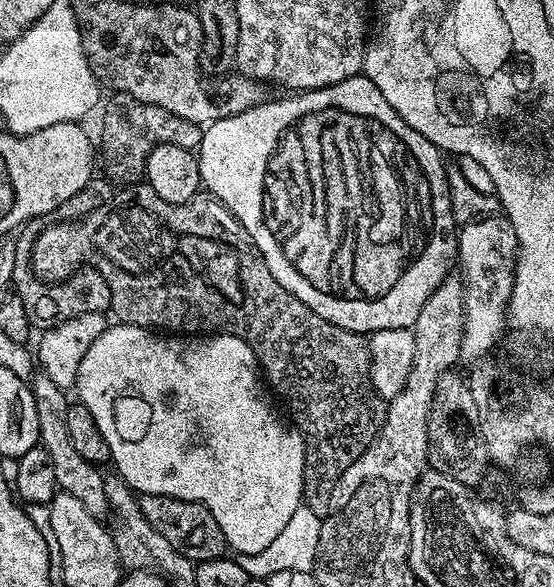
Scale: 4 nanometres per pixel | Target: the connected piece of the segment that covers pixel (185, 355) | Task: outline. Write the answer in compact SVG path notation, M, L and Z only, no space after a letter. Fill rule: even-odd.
M121 324L107 325L105 332L96 338L92 348L84 352L84 360L80 360L80 372L74 381L79 399L101 400L106 404L116 404L122 409L122 442L126 442L126 454L130 450L138 450L138 458L126 458L126 475L122 478L129 484L130 489L143 494L159 494L160 496L172 496L180 500L192 500L202 502L212 516L216 516L216 524L226 537L226 545L231 551L238 554L255 554L263 548L268 548L280 532L284 532L284 524L292 520L292 516L303 505L302 485L306 483L306 444L302 441L302 435L285 417L274 411L270 403L272 399L268 383L258 365L258 357L252 352L252 348L244 340L240 340L231 334L211 333L209 336L167 336L162 332L151 333L149 329L138 326Z

